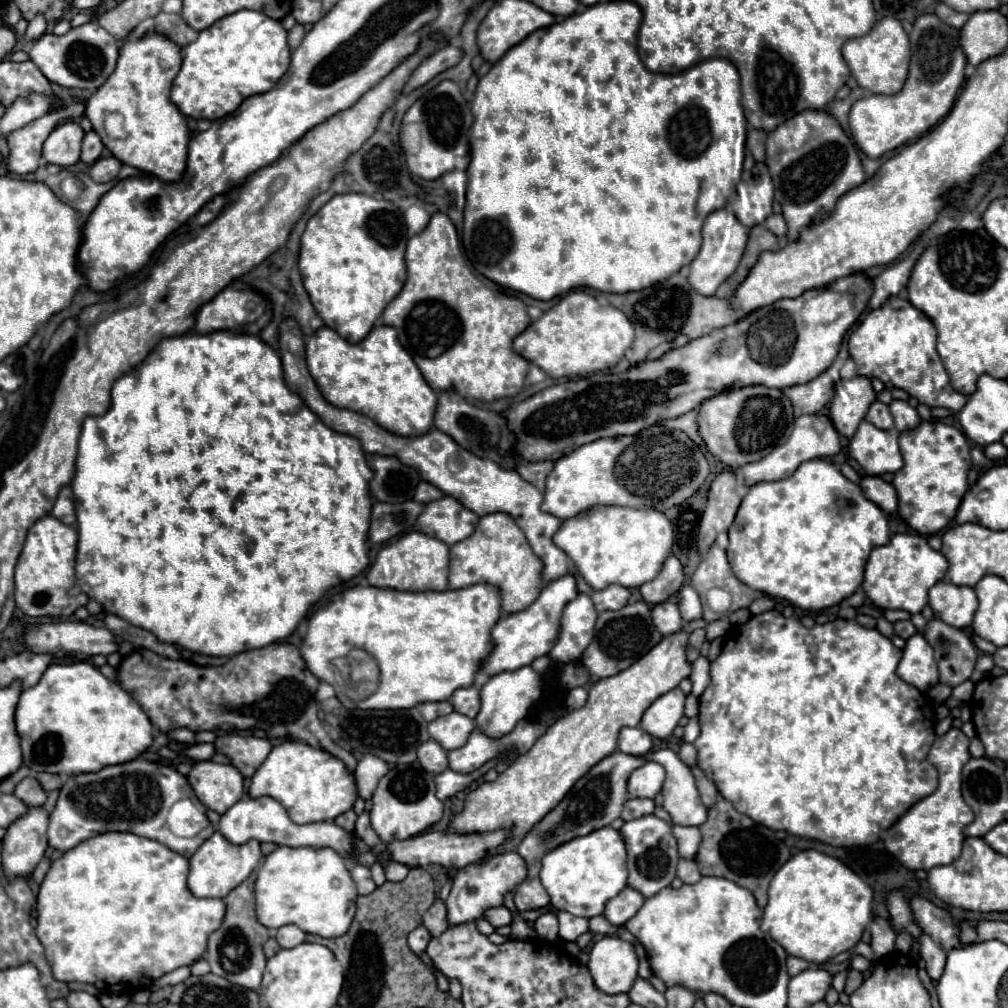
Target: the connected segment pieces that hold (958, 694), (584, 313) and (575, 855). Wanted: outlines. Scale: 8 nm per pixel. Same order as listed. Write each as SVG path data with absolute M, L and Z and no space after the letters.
M964 681L964 683L960 683L952 689L952 697L958 699L958 701L970 701L972 693L974 693L974 683L972 681Z
M570 291L558 305L514 339L514 351L538 365L550 377L586 377L614 367L634 341L634 327L628 317L612 305L600 305L586 291Z
M602 827L556 847L548 855L544 855L540 871L540 881L548 891L552 905L558 911L568 911L586 919L602 915L606 903L626 887L626 879L628 869L624 841L612 827Z

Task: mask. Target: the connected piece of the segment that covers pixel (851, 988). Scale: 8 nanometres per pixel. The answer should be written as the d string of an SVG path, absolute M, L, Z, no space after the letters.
M850 969L850 973L848 973L848 979L846 979L846 987L844 987L844 991L848 993L848 995L852 995L860 985L862 985L862 981L864 981L864 975L860 973L860 971L854 971L854 969Z

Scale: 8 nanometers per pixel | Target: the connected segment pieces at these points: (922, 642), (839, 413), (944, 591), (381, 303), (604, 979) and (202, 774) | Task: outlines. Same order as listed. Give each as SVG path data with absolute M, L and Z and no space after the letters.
M916 633L906 641L896 673L900 679L918 687L920 691L928 691L938 683L938 667L932 647L928 647L928 641L922 633Z
M854 377L836 383L834 397L830 401L830 419L836 431L850 439L874 401L876 391L868 377Z
M938 581L930 589L930 607L936 619L956 629L968 629L978 607L978 599L972 587L958 587L950 581Z
M344 193L334 195L306 225L302 235L300 259L298 267L304 279L304 287L310 295L310 301L316 313L324 319L326 327L332 327L340 337L348 339L348 343L360 343L364 339L374 321L382 315L386 305L400 293L406 281L406 263L404 249L408 243L406 225L402 211L386 199L374 199L370 195L360 193Z
M602 937L590 951L588 969L594 983L604 993L628 993L638 977L638 955L630 941Z
M198 761L188 773L188 783L196 797L220 815L244 795L244 779L232 765Z

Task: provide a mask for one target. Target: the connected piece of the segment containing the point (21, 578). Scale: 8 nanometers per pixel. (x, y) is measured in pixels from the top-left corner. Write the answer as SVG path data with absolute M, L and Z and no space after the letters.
M46 515L38 519L26 537L24 549L16 563L16 589L14 589L14 601L16 607L30 615L30 617L70 617L78 607L88 603L88 597L84 593L72 595L70 591L76 585L76 529L68 527L66 523L60 523L56 517Z

